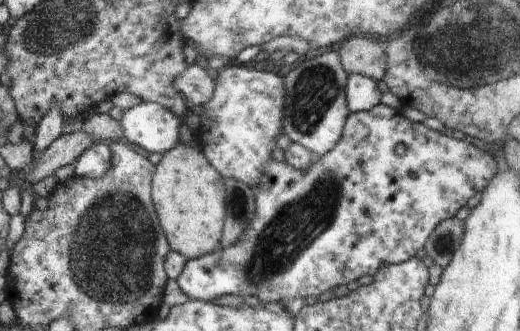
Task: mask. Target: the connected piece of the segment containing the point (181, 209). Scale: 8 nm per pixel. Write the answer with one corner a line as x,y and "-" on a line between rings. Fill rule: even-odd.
178,144
155,166
151,199
171,251
187,260
200,258
219,247
225,219
223,178
212,167
200,147

